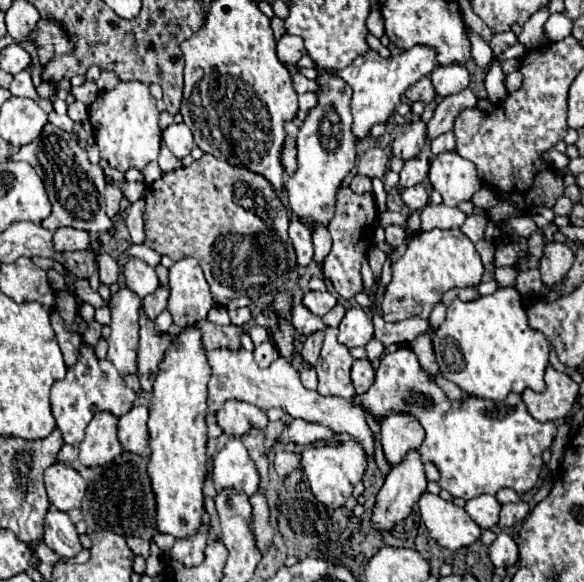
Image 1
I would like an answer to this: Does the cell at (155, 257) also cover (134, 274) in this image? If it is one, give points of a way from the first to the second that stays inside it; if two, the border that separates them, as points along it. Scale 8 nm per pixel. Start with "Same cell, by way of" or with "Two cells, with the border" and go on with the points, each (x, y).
Two cells, with the border (121, 268), (126, 262), (126, 257), (131, 256), (140, 258), (151, 268), (155, 268)

